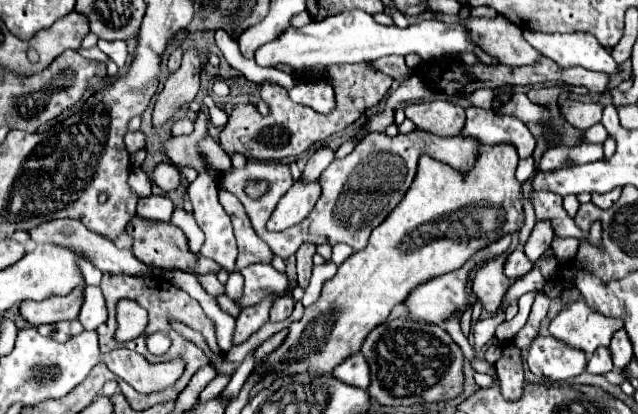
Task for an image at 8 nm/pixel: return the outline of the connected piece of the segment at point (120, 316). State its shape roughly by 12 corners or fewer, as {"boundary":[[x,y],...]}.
{"boundary":[[134,300],[116,304],[114,340],[146,332],[148,312]]}

